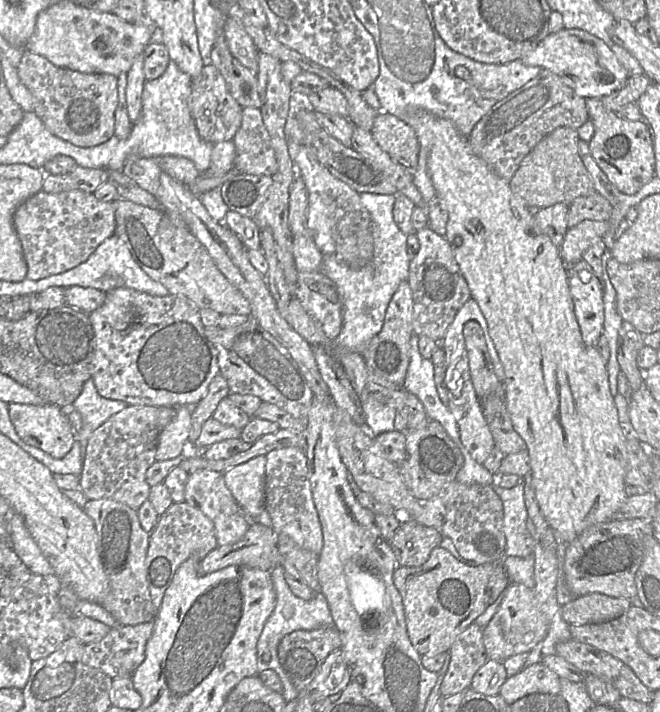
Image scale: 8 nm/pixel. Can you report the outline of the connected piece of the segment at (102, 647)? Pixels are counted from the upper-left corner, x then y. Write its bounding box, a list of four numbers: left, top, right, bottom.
[82,621,154,679]

